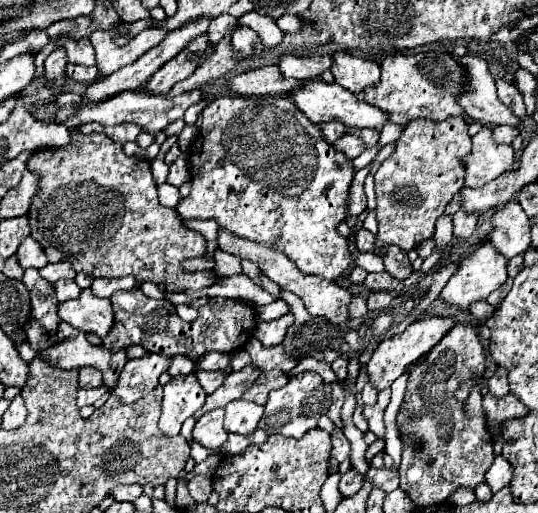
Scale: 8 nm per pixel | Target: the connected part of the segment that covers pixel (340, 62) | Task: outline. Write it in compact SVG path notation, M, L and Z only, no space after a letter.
M342 51L334 53L334 65L330 71L338 85L342 85L344 89L348 89L356 95L360 95L366 87L374 87L380 79L378 63L374 63L370 59L348 55Z

